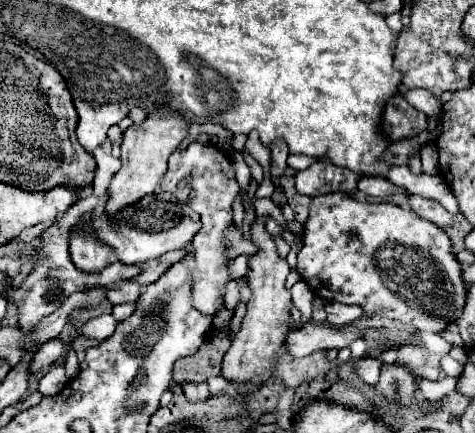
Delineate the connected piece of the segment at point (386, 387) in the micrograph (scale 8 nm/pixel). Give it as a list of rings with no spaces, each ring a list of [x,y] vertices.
[[[386,364],[380,374],[380,382],[374,386],[378,394],[386,396],[388,400],[402,400],[410,402],[414,398],[414,378],[412,374],[396,364]]]

